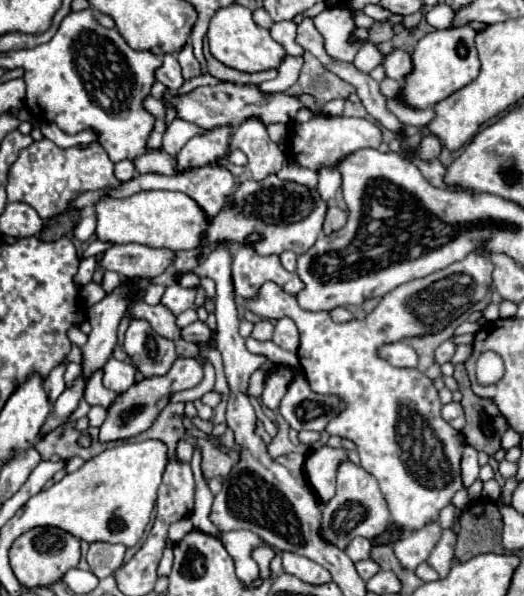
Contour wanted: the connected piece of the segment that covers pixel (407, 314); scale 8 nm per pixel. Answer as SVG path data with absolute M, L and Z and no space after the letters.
M469 254L467 258L433 272L431 276L411 280L407 284L401 284L383 300L379 306L367 314L365 320L351 320L345 324L337 324L331 320L329 312L307 312L299 308L295 296L287 296L277 284L265 284L259 292L257 300L243 300L243 306L261 318L283 318L289 316L295 320L299 334L301 334L301 346L299 346L299 362L305 370L307 382L311 384L313 392L319 394L337 394L347 402L347 410L341 412L331 424L327 424L327 432L333 436L345 436L351 442L355 442L361 458L361 468L373 474L379 482L381 494L387 500L391 518L395 524L399 524L403 530L419 530L423 524L429 520L437 520L439 510L451 504L453 494L463 488L461 482L461 454L465 448L463 436L451 428L443 418L441 418L441 408L439 408L439 396L433 382L425 375L414 369L397 369L397 367L387 364L385 360L377 358L377 348L387 344L387 342L397 342L409 336L423 336L423 334L433 334L443 330L449 322L459 318L463 312L467 312L471 304L479 302L489 286L491 286L491 272L493 264L481 264L485 262L477 254Z

